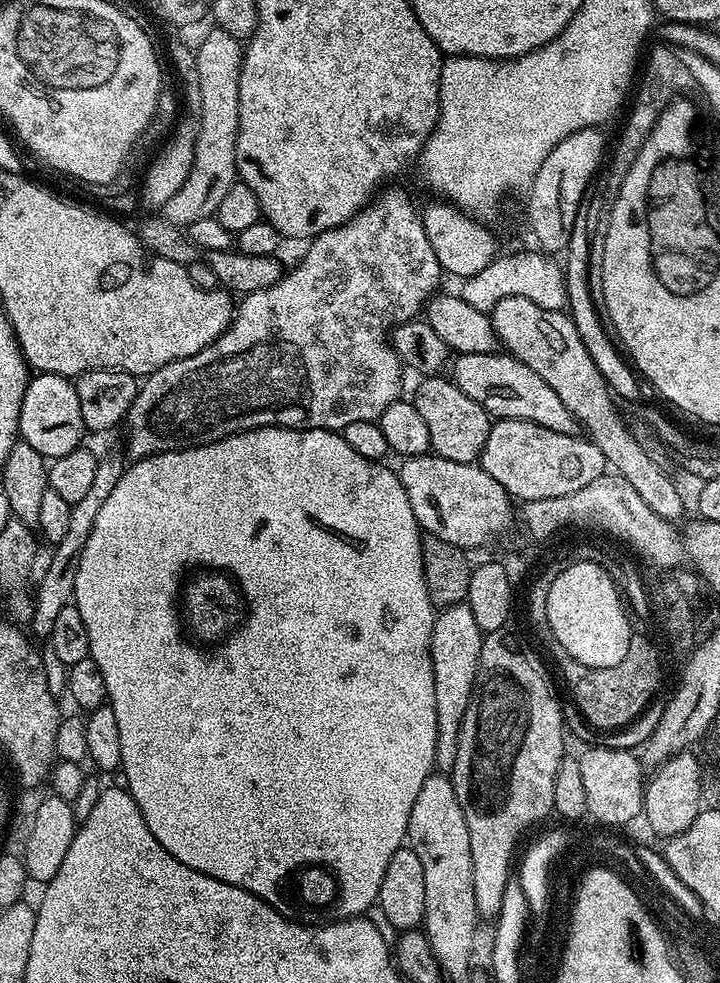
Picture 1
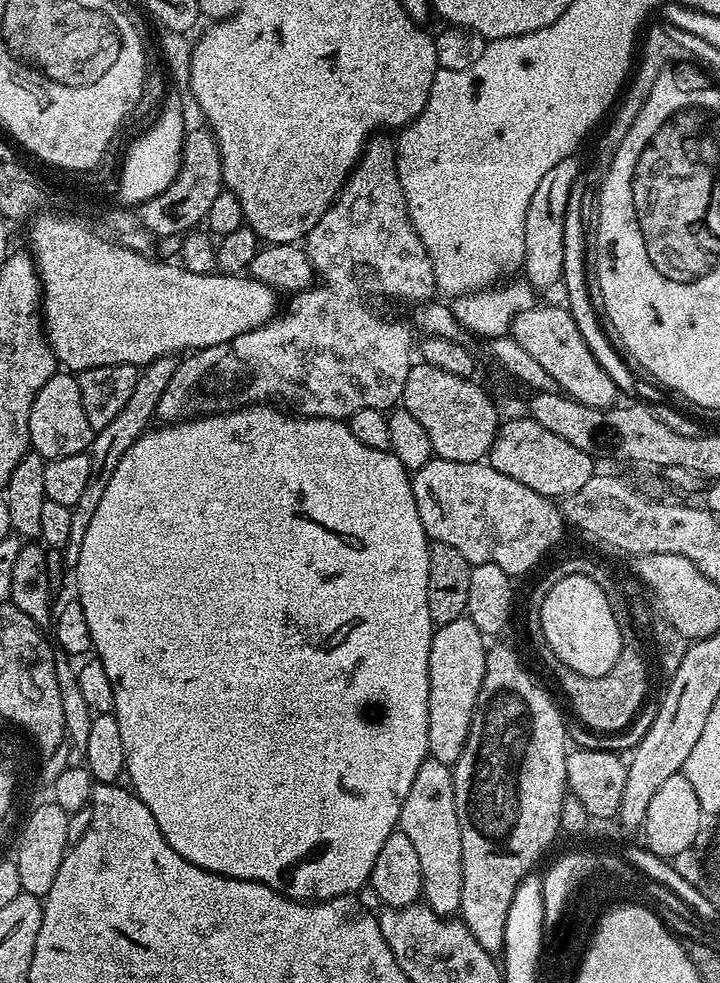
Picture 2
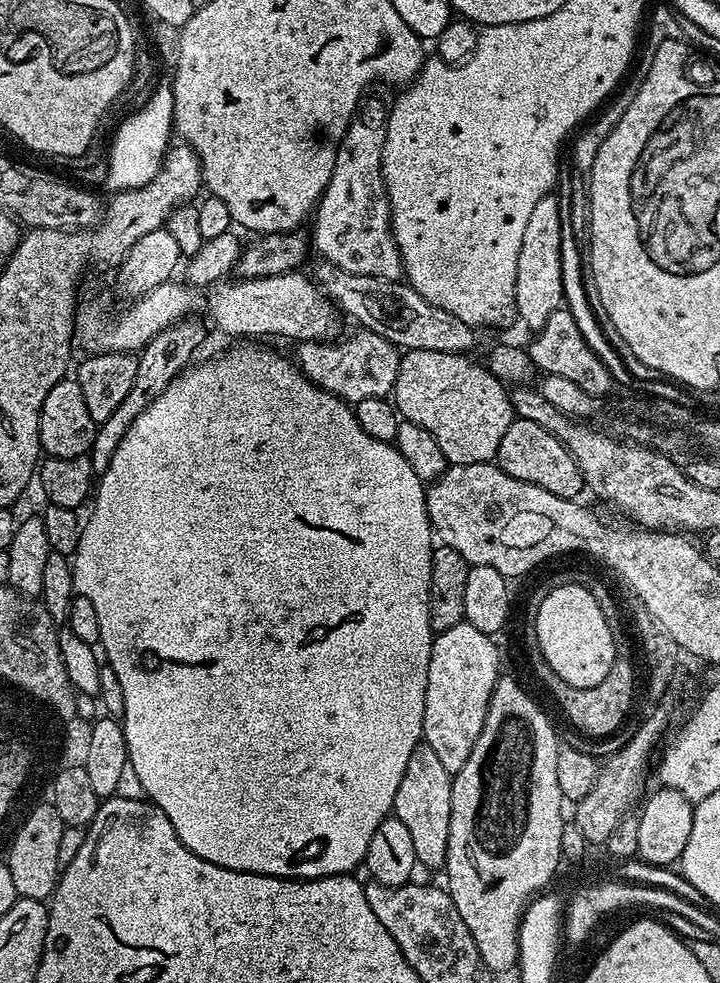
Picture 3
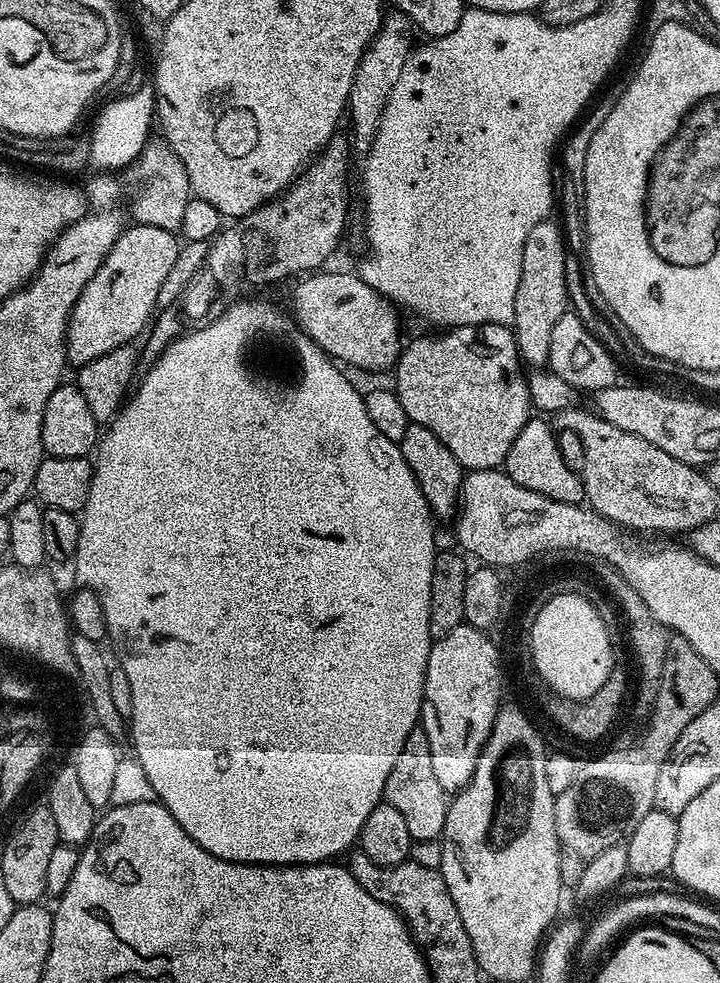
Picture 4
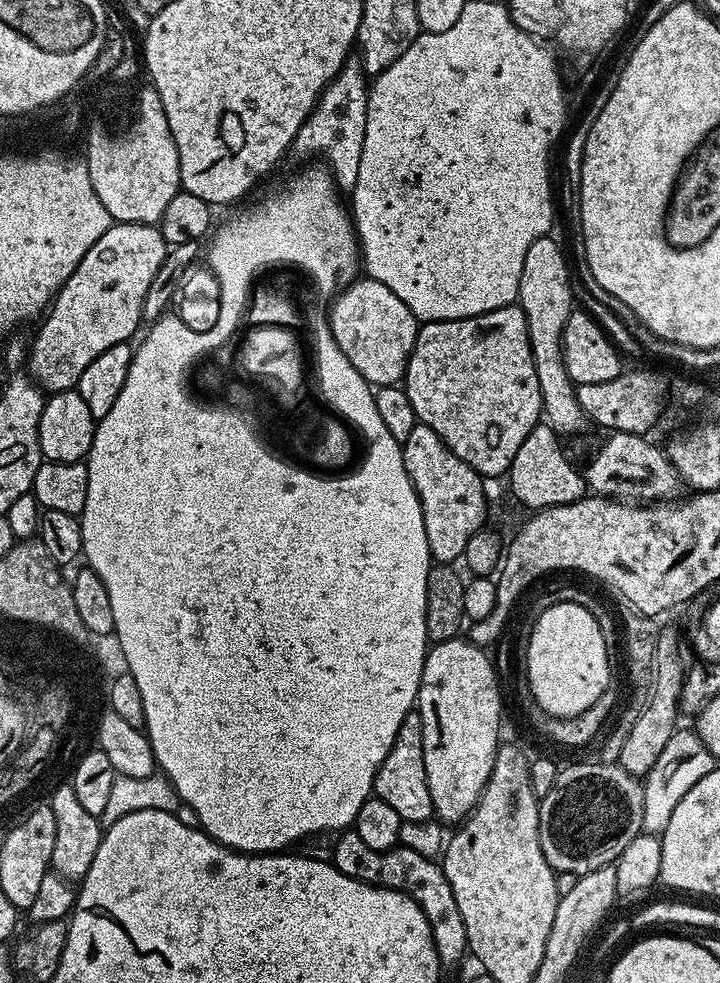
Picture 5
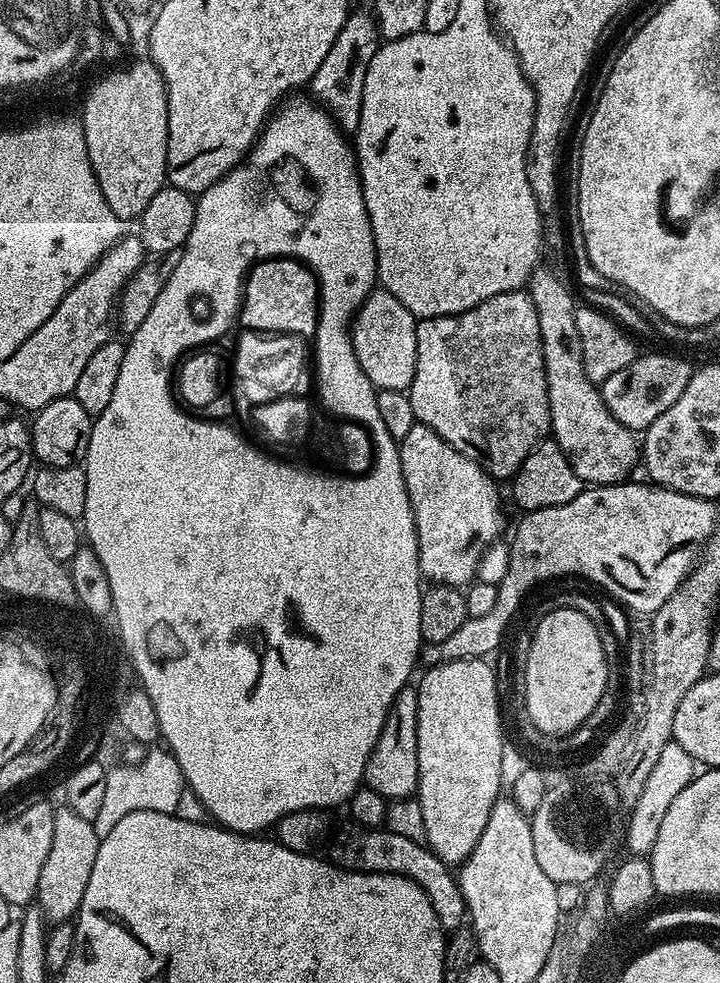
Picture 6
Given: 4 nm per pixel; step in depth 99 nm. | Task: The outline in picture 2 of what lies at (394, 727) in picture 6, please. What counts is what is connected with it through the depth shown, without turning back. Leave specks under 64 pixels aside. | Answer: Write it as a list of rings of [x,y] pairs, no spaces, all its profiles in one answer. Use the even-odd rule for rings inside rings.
[[[429,758],[418,766],[410,794],[406,794],[406,802],[402,802],[398,830],[410,838],[414,851],[418,853],[424,887],[423,903],[439,916],[455,917],[462,902],[462,830],[458,826],[454,778],[449,765]]]

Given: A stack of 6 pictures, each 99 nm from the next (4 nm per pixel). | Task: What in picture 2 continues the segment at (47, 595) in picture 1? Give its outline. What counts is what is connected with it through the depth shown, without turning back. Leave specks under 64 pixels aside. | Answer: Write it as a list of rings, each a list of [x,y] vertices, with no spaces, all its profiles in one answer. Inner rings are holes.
[[[171,355],[155,360],[152,364],[143,365],[138,382],[134,386],[134,394],[130,394],[130,402],[122,406],[118,418],[114,418],[110,426],[99,429],[93,435],[92,447],[87,451],[90,458],[90,479],[86,481],[86,487],[78,502],[71,508],[70,538],[67,546],[62,550],[62,556],[68,566],[74,566],[78,562],[78,554],[82,550],[82,538],[86,538],[86,526],[90,526],[90,518],[94,518],[94,510],[98,510],[98,502],[102,502],[102,493],[105,492],[110,478],[114,478],[114,470],[118,470],[118,462],[122,462],[122,454],[126,454],[126,450],[130,450],[130,446],[134,446],[136,439],[144,435],[146,429],[153,423],[151,420],[156,416],[156,407],[166,386],[170,386],[170,378],[174,378],[177,363],[177,357]]]

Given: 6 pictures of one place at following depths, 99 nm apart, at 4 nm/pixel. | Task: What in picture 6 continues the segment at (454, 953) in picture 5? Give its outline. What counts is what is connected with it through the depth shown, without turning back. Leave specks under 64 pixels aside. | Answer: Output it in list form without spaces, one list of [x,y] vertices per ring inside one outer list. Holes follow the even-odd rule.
[[[348,822],[345,828],[337,827],[331,833],[331,842],[326,856],[338,868],[345,868],[347,872],[393,872],[395,876],[405,876],[422,886],[445,933],[451,934],[465,923],[468,907],[462,898],[459,879],[454,875],[453,869],[442,863],[431,848],[423,843],[411,841],[410,838],[383,827],[365,828],[355,822]]]

